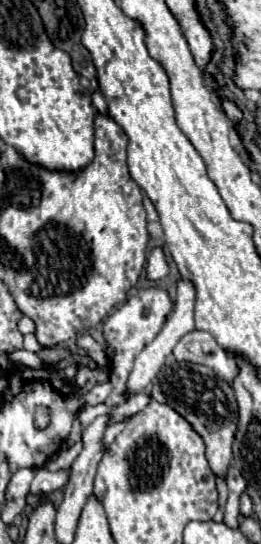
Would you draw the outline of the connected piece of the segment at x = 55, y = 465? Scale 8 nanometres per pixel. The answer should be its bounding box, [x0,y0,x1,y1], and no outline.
[45,442,82,470]

